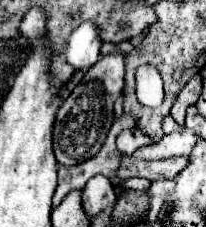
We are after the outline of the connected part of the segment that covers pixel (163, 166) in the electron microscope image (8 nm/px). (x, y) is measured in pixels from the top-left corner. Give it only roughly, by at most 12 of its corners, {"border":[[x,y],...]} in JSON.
{"border":[[122,158],[118,180],[140,176],[172,180],[188,158],[132,160]]}

